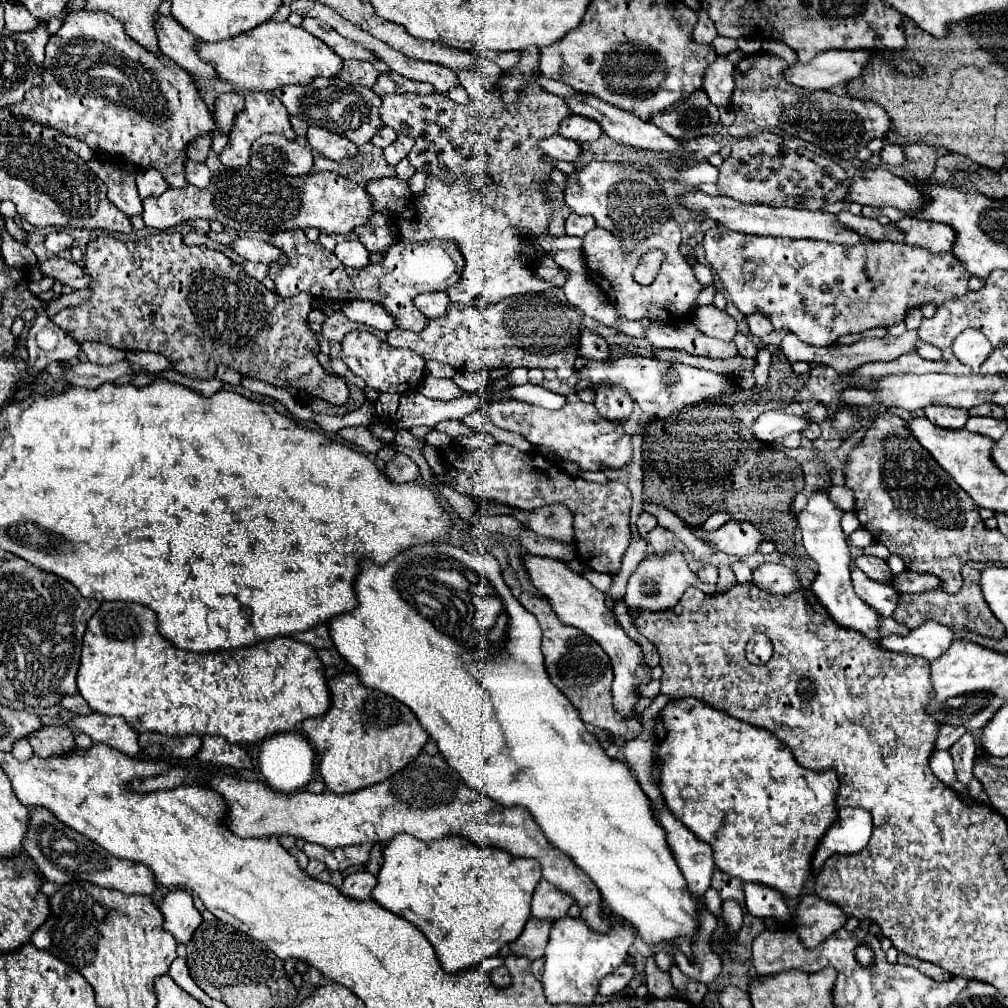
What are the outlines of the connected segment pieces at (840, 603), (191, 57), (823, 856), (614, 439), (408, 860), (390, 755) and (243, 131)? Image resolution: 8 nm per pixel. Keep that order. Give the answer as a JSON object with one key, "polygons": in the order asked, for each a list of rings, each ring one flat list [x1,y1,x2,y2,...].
{"polygons":[[[816,491,808,497,806,509,798,515,798,525,802,529,802,541,806,547,806,553,818,563,818,575,812,583,812,593,818,597,818,601,828,609,830,617,838,623,844,625,846,629,852,629,860,635,864,635,870,643,882,645,882,617,866,605,852,589,850,585,850,565,852,565,852,555,846,545,846,535,842,533,840,519,842,511,830,501,830,497,824,491]],[[158,15,158,39,162,45,162,53,176,61,188,73,198,75,202,79,218,77,214,63,204,61,196,53,198,39,192,33,186,33,186,29,182,29,182,25,178,25,178,21,174,21,170,15]],[[846,807,838,811,838,819,820,839,812,857,812,875,816,877,824,861,834,853,858,853,872,835,872,817,862,807]],[[568,395,566,407,558,411,548,411,516,399,490,399,482,411,492,425,520,433,532,445,552,447,558,457,578,463,582,471,602,471,606,467,620,469,632,457,630,435,624,431,622,423,602,417,594,403,584,403,578,395]],[[396,835,384,847,384,863,376,877,378,885,372,889,372,901,414,923,434,945,436,957,446,973,466,971,482,963,486,957,496,955,504,945,516,941,530,917,532,893,542,879,538,861,510,857,508,853,478,845,460,835,430,843,410,835]],[[356,673,332,677,328,691,330,709,324,715,304,719,302,733,320,755,320,773,330,791,352,793,388,779,414,761,428,741,428,733,404,703,364,687]],[[250,91,246,93,246,105,244,109,238,113,234,127,228,135,228,143,224,147,224,151,220,153,220,161,226,167,242,167,248,163,250,157,250,145,256,137,260,137,262,133,278,133,284,135,288,139,296,139,296,133,290,127,290,115,286,111,286,107,282,105,282,101,274,95,274,93,260,93,260,91]]]}

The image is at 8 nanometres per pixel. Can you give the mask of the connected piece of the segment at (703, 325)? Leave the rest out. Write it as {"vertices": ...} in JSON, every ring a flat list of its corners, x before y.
{"vertices":[[714,305,710,307,698,307,694,311,692,323,708,337,720,339,720,341,732,341,734,335,738,333,736,321,726,313,716,309]]}

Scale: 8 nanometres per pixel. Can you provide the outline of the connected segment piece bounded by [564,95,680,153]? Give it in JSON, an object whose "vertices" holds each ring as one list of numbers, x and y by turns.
{"vertices":[[584,95,582,101,576,101,576,99,564,99,564,101,572,109,572,113,584,115,584,117,596,121,600,125,600,129,610,139,614,139,618,143,624,143,624,145,630,145,630,147,640,147,640,149,650,149,650,151,658,151,658,153,672,153,676,147,680,147,680,143,674,141,674,137,666,137,666,133,662,133,656,125,650,125,648,121,642,121,634,113,618,109,618,107,614,107,614,105,598,99,594,95]]}

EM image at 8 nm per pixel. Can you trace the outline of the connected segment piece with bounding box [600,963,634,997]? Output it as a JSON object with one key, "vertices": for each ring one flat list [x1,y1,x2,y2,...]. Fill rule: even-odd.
{"vertices":[[628,963,620,965,616,971,612,971,608,977,602,979,602,983,600,983,600,995,610,997,610,995,620,993,630,983,632,977,634,977,634,967,628,965]]}

